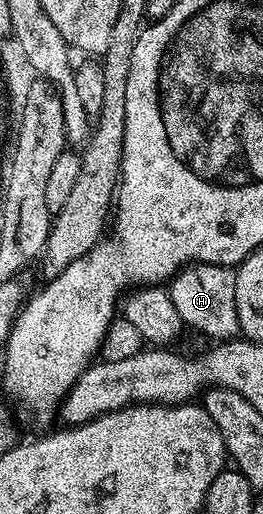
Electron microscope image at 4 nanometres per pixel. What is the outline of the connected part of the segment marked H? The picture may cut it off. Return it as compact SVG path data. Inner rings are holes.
M192 263L170 279L167 291L186 327L193 327L219 342L238 333L236 276L232 267Z

